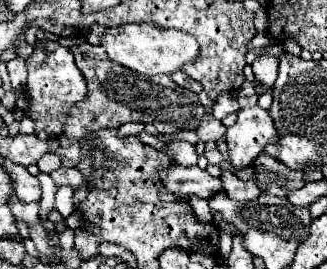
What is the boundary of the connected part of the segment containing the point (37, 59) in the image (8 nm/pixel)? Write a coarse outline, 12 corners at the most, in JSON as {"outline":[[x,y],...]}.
{"outline":[[57,41],[27,59],[25,115],[35,133],[63,133],[87,83]]}

